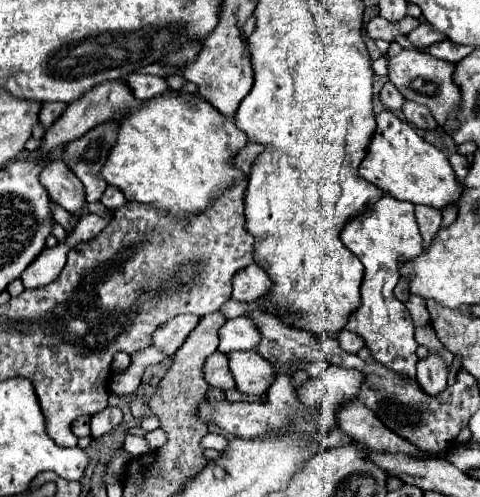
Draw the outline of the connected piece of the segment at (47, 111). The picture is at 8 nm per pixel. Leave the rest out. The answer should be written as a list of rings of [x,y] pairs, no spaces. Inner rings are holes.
[[[48,102],[48,104],[44,104],[42,110],[40,110],[40,124],[42,124],[42,128],[48,130],[50,124],[54,124],[60,118],[64,108],[66,108],[66,104],[62,104],[62,102]]]

